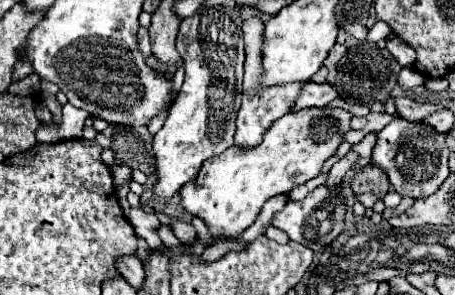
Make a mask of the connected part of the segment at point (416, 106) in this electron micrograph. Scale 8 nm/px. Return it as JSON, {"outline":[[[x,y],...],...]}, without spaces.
{"outline":[[[406,96],[402,98],[394,98],[394,106],[396,106],[396,114],[404,120],[410,120],[410,122],[418,122],[422,120],[424,116],[436,112],[436,106],[434,104],[426,104],[426,102],[416,102],[416,100],[410,100]]]}

